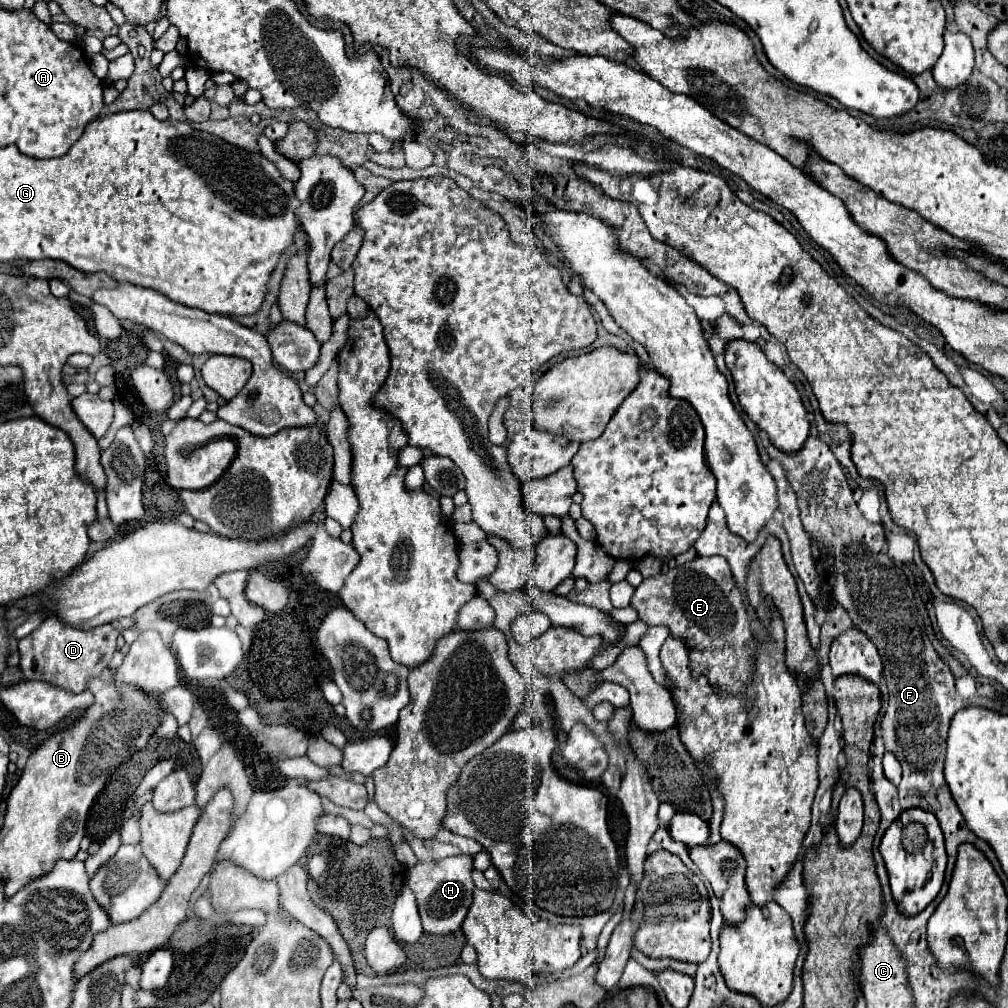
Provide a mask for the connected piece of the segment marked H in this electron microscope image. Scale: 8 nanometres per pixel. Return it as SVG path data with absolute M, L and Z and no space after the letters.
M459 854L459 856L449 856L437 862L417 862L409 872L407 872L407 886L413 890L417 898L417 908L419 916L423 922L423 930L433 936L441 934L451 934L461 928L467 910L473 902L473 880L471 880L471 870L473 870L473 856L471 854Z

